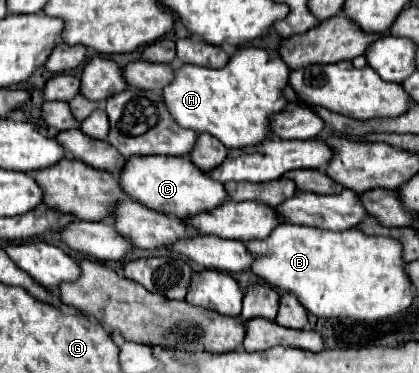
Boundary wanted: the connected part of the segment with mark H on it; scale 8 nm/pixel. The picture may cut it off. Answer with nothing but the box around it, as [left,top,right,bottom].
[163,48,289,148]

